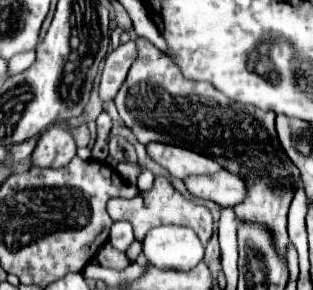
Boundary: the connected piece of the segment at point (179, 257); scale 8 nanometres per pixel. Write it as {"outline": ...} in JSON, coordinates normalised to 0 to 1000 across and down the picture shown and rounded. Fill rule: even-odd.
{"outline":[[[521,776],[470,803],[457,872],[470,879],[476,907],[508,928],[604,934],[649,900],[655,852],[617,790]]]}

